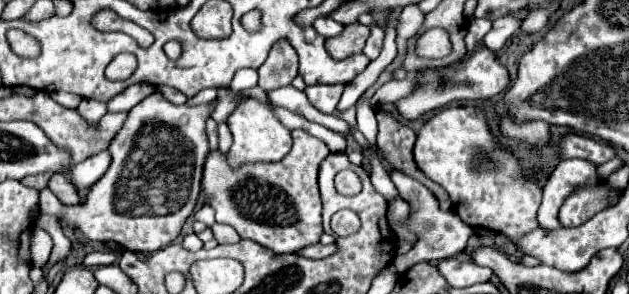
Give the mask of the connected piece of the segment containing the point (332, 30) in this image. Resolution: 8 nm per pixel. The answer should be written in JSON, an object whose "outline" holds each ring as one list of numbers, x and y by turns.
{"outline":[[320,17,313,22,314,29,318,34,332,37,340,34,344,26,329,17]]}

